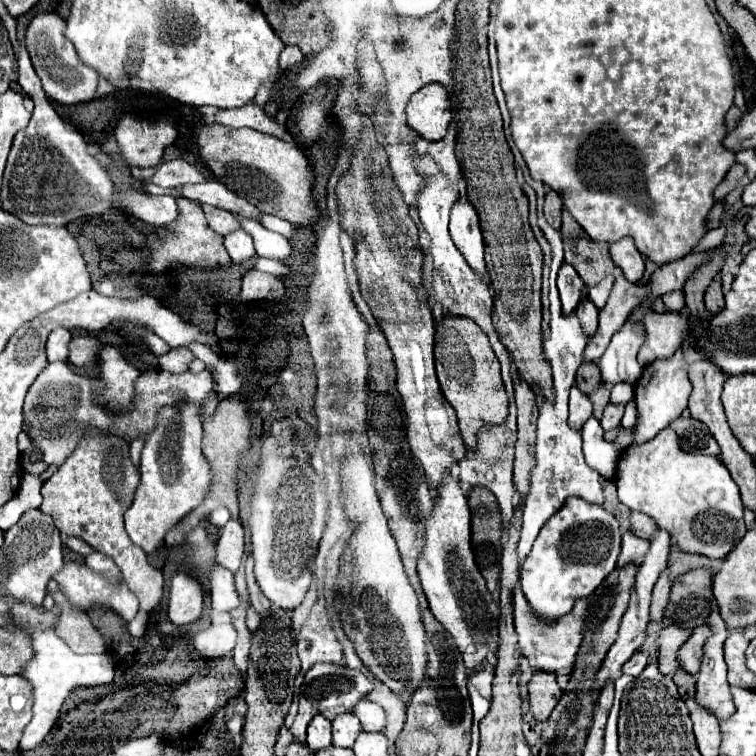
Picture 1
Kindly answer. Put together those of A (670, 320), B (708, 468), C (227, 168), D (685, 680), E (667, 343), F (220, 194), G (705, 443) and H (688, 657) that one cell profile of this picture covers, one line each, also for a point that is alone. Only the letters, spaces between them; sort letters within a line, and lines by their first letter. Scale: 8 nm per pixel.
A E
B
C
D
F
G
H

